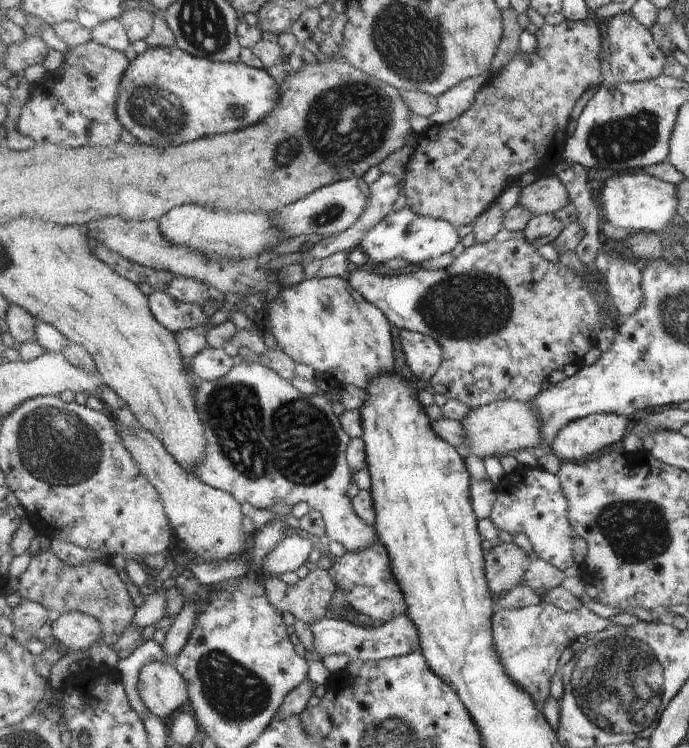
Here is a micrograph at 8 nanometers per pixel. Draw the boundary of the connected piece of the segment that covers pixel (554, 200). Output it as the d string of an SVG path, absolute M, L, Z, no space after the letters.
M554 172L543 175L533 184L522 187L519 204L525 206L531 214L551 214L563 210L571 203L569 189Z

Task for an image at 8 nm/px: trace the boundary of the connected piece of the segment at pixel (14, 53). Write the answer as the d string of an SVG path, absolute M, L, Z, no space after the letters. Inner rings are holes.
M28 35L21 40L21 44L7 46L5 52L5 68L11 70L13 75L26 71L35 64L44 64L49 47L43 38Z

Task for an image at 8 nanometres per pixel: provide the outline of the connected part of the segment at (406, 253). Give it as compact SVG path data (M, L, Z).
M405 205L399 210L387 214L385 220L371 228L360 248L374 262L387 262L394 258L403 258L411 264L421 264L429 258L435 258L445 253L451 253L458 242L462 242L457 235L457 230L449 221L421 216L415 209Z

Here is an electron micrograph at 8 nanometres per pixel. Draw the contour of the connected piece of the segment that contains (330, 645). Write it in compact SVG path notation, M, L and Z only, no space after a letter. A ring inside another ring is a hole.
M409 615L398 616L369 629L338 618L321 618L317 624L310 626L310 630L314 635L313 647L319 661L325 656L337 654L346 654L352 660L374 661L421 652L421 636Z

